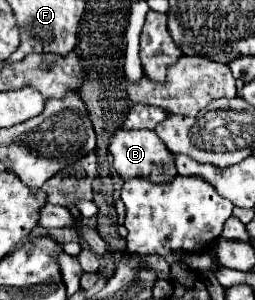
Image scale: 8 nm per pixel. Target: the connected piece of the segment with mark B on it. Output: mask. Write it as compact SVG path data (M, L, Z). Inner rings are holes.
M118 129L110 141L108 151L114 157L114 169L122 179L146 177L150 181L170 181L170 177L176 173L172 153L166 149L166 145L162 145L154 131Z

